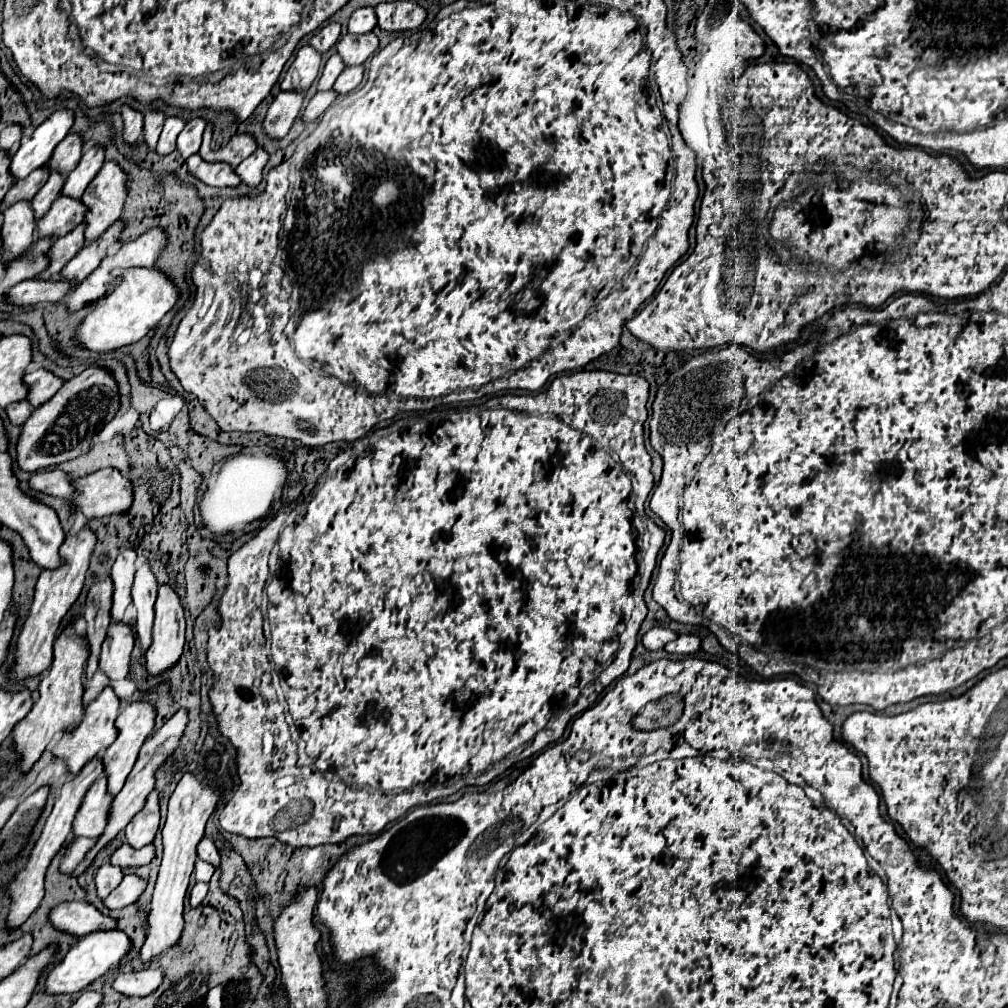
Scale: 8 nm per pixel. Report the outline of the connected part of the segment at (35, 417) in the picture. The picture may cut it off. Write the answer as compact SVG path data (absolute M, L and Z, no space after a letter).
M89 367L81 375L63 383L59 393L37 407L23 423L17 439L17 465L23 471L35 473L39 469L55 467L63 461L75 459L89 451L91 437L109 423L119 409L119 393L113 375L99 367Z

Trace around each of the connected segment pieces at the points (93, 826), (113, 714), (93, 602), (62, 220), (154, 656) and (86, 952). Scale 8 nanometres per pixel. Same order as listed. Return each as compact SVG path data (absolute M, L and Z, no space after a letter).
M97 779L89 791L85 793L77 817L73 819L73 835L75 837L99 837L107 825L107 813L113 797L107 793L107 779Z
M105 687L101 691L101 695L97 699L93 699L87 707L85 707L85 713L83 713L83 719L81 723L73 729L73 731L67 731L53 747L51 747L51 753L53 757L65 761L65 767L71 775L77 775L81 771L81 767L85 767L87 761L91 761L93 757L99 755L99 751L107 749L115 737L117 737L117 729L115 729L115 719L117 719L117 713L119 713L119 697L115 695L115 691L111 687Z
M109 577L103 581L97 581L87 595L87 607L85 607L87 643L89 643L89 659L87 659L87 667L85 667L87 677L93 677L93 673L97 671L101 643L103 643L103 639L107 635L107 627L111 623L111 617L109 617L111 595L113 595L113 583Z
M57 197L51 209L37 221L37 239L41 237L63 237L73 231L85 215L85 205L69 197Z
M169 585L159 587L155 603L153 645L145 653L147 677L159 677L175 667L185 645L185 617L177 593Z
M111 929L111 931L97 931L81 937L69 953L63 957L61 963L53 965L45 975L43 991L47 995L63 995L63 993L77 993L85 989L89 983L93 983L97 977L105 975L111 965L117 965L131 949L131 941L123 931Z

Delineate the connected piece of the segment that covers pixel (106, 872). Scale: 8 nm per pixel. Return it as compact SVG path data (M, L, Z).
M101 865L95 873L95 887L97 887L97 897L105 899L111 889L115 889L123 879L123 873L119 867L113 865Z

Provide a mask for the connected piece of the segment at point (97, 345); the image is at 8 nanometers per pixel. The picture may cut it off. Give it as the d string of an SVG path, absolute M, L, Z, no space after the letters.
M133 267L125 269L119 279L119 285L109 295L99 299L97 307L79 323L73 335L75 345L95 353L107 353L131 345L143 339L179 299L179 289L159 269Z

